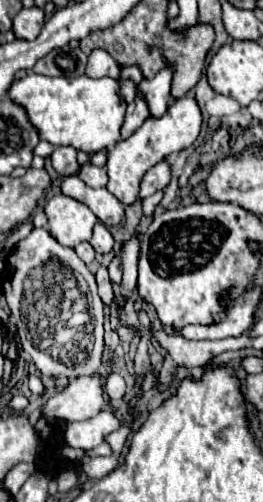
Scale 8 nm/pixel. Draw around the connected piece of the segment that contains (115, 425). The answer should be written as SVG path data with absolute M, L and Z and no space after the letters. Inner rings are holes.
M102 410L96 418L84 422L68 422L64 430L64 444L72 444L72 448L96 448L104 442L106 434L120 428L120 422L112 416L112 412Z

